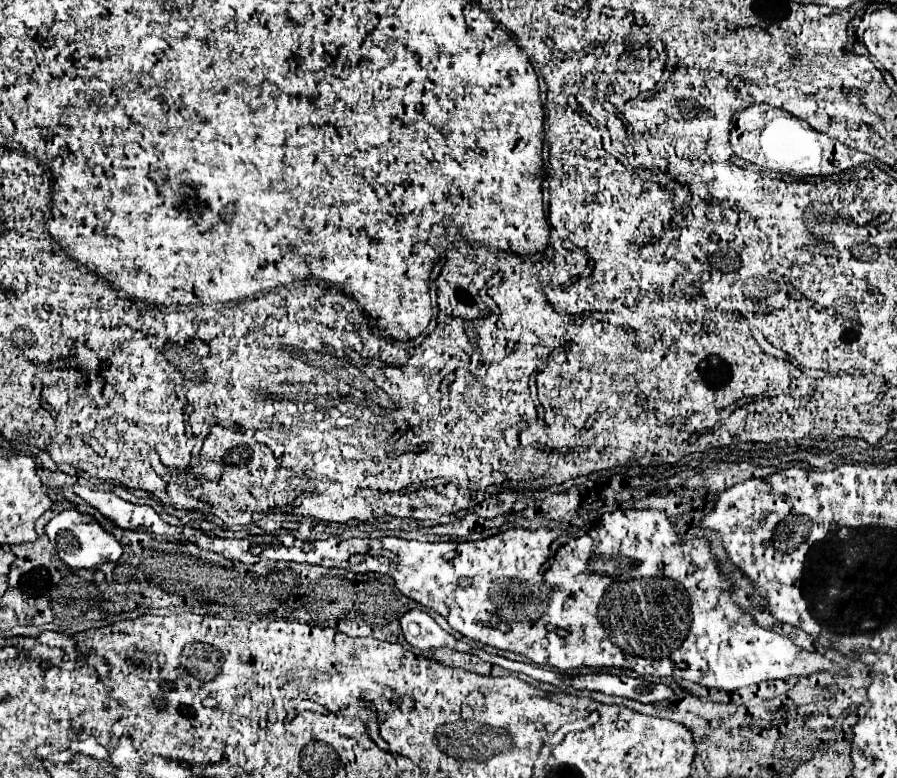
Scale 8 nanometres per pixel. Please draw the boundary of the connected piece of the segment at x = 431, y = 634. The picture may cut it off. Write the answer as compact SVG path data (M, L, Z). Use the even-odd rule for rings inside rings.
M408 610L400 618L400 626L406 642L414 648L420 648L420 650L440 648L440 646L458 648L458 638L442 630L424 610Z

